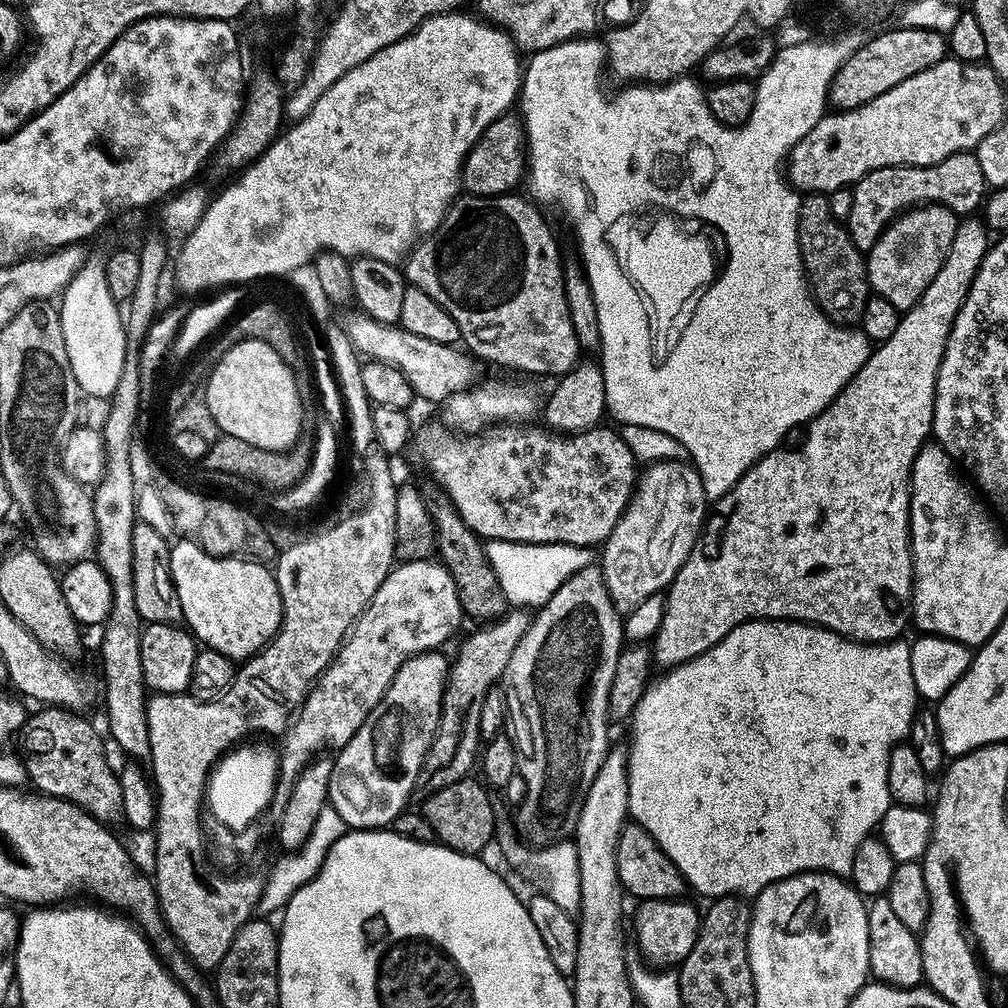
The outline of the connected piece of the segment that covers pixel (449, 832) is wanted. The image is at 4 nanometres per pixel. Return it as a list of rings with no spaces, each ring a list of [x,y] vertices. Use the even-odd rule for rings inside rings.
[[[472,779],[459,780],[442,790],[431,793],[425,799],[428,801],[422,805],[426,822],[430,822],[430,826],[434,826],[434,834],[437,841],[443,844],[445,848],[453,848],[455,852],[461,852],[467,856],[483,853],[483,848],[490,842],[492,844],[494,840],[494,817],[492,818],[492,800],[488,797],[489,789],[479,779],[477,779],[478,781]]]

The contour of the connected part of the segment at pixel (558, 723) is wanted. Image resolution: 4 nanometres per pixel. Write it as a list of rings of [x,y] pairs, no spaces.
[[[599,567],[580,568],[576,573],[569,575],[554,594],[547,597],[539,605],[537,616],[531,617],[526,634],[514,646],[514,652],[510,654],[510,662],[506,662],[506,670],[502,677],[502,693],[504,697],[504,707],[506,709],[506,720],[511,726],[510,737],[512,740],[513,750],[516,751],[516,771],[525,779],[524,797],[520,800],[518,807],[515,809],[516,818],[514,817],[514,828],[522,837],[525,836],[532,846],[547,846],[563,841],[563,836],[571,837],[576,830],[578,814],[584,805],[586,794],[590,790],[590,784],[598,774],[602,762],[606,758],[610,747],[608,741],[608,724],[610,725],[610,715],[608,703],[610,702],[610,686],[614,682],[614,670],[618,666],[620,649],[625,647],[626,637],[624,635],[624,622],[622,612],[616,607],[616,602],[608,597],[608,588],[604,584],[604,573]]]

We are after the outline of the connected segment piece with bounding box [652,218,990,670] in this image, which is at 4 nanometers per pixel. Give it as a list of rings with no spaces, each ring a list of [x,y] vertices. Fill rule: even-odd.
[[[961,219],[957,223],[948,257],[944,259],[944,265],[938,270],[938,274],[934,274],[930,286],[926,286],[922,298],[918,298],[916,305],[901,315],[898,330],[894,330],[894,334],[890,334],[890,338],[886,338],[886,342],[873,351],[870,359],[858,370],[856,377],[837,391],[836,401],[807,425],[808,437],[805,438],[800,452],[791,452],[788,446],[781,446],[775,452],[769,452],[761,460],[757,460],[721,500],[715,501],[714,511],[707,517],[694,550],[666,589],[662,624],[655,634],[652,648],[652,658],[657,669],[667,670],[684,664],[687,660],[693,660],[695,656],[702,655],[718,642],[722,642],[722,638],[726,638],[730,630],[748,620],[799,620],[801,624],[816,624],[820,628],[829,628],[831,632],[846,636],[850,640],[858,640],[861,644],[886,644],[903,633],[900,631],[910,624],[914,579],[914,561],[908,530],[908,511],[912,505],[912,467],[920,449],[932,436],[936,379],[948,345],[948,336],[952,333],[956,315],[964,305],[964,299],[968,296],[970,286],[989,247],[990,233],[985,228],[983,219]]]

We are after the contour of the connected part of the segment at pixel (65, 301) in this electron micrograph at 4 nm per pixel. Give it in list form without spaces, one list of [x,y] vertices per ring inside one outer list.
[[[85,259],[72,280],[65,285],[58,301],[62,338],[66,342],[70,370],[81,393],[85,397],[111,397],[126,354],[126,334],[121,305],[108,289],[104,260]]]

